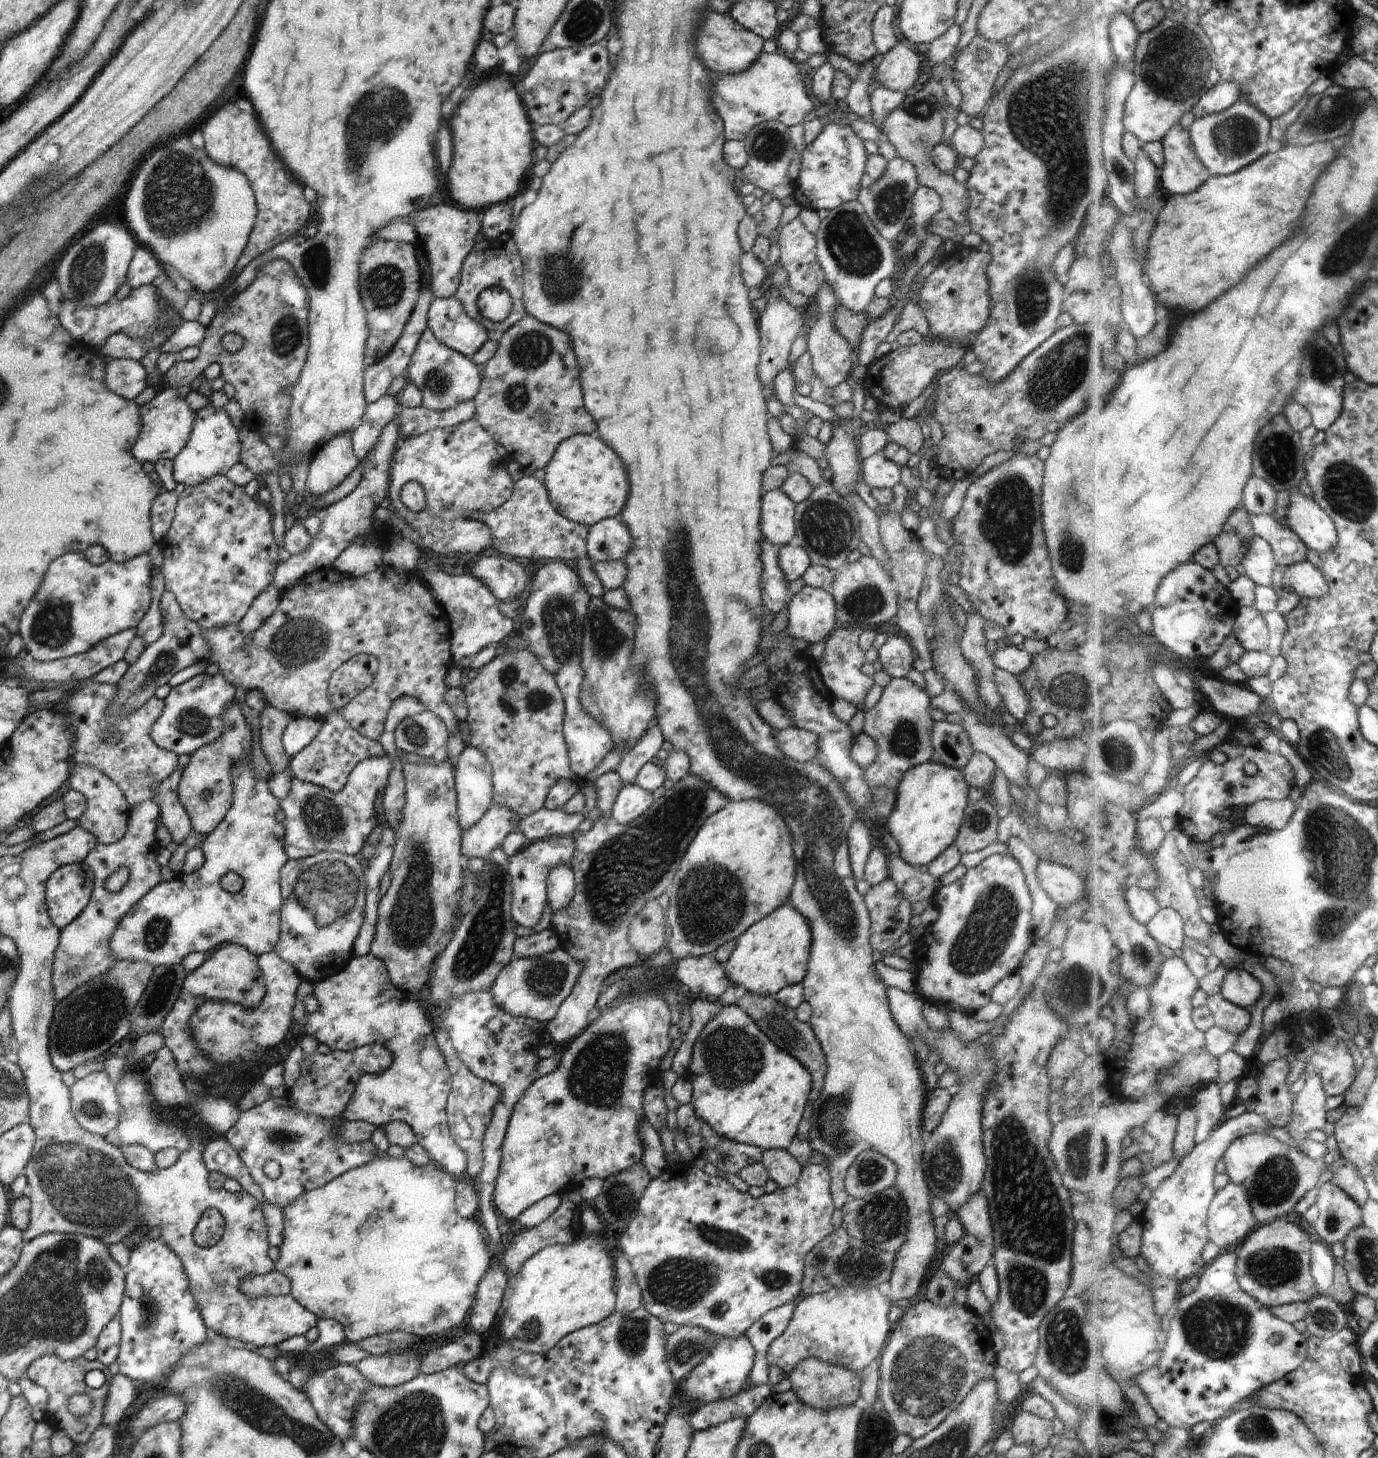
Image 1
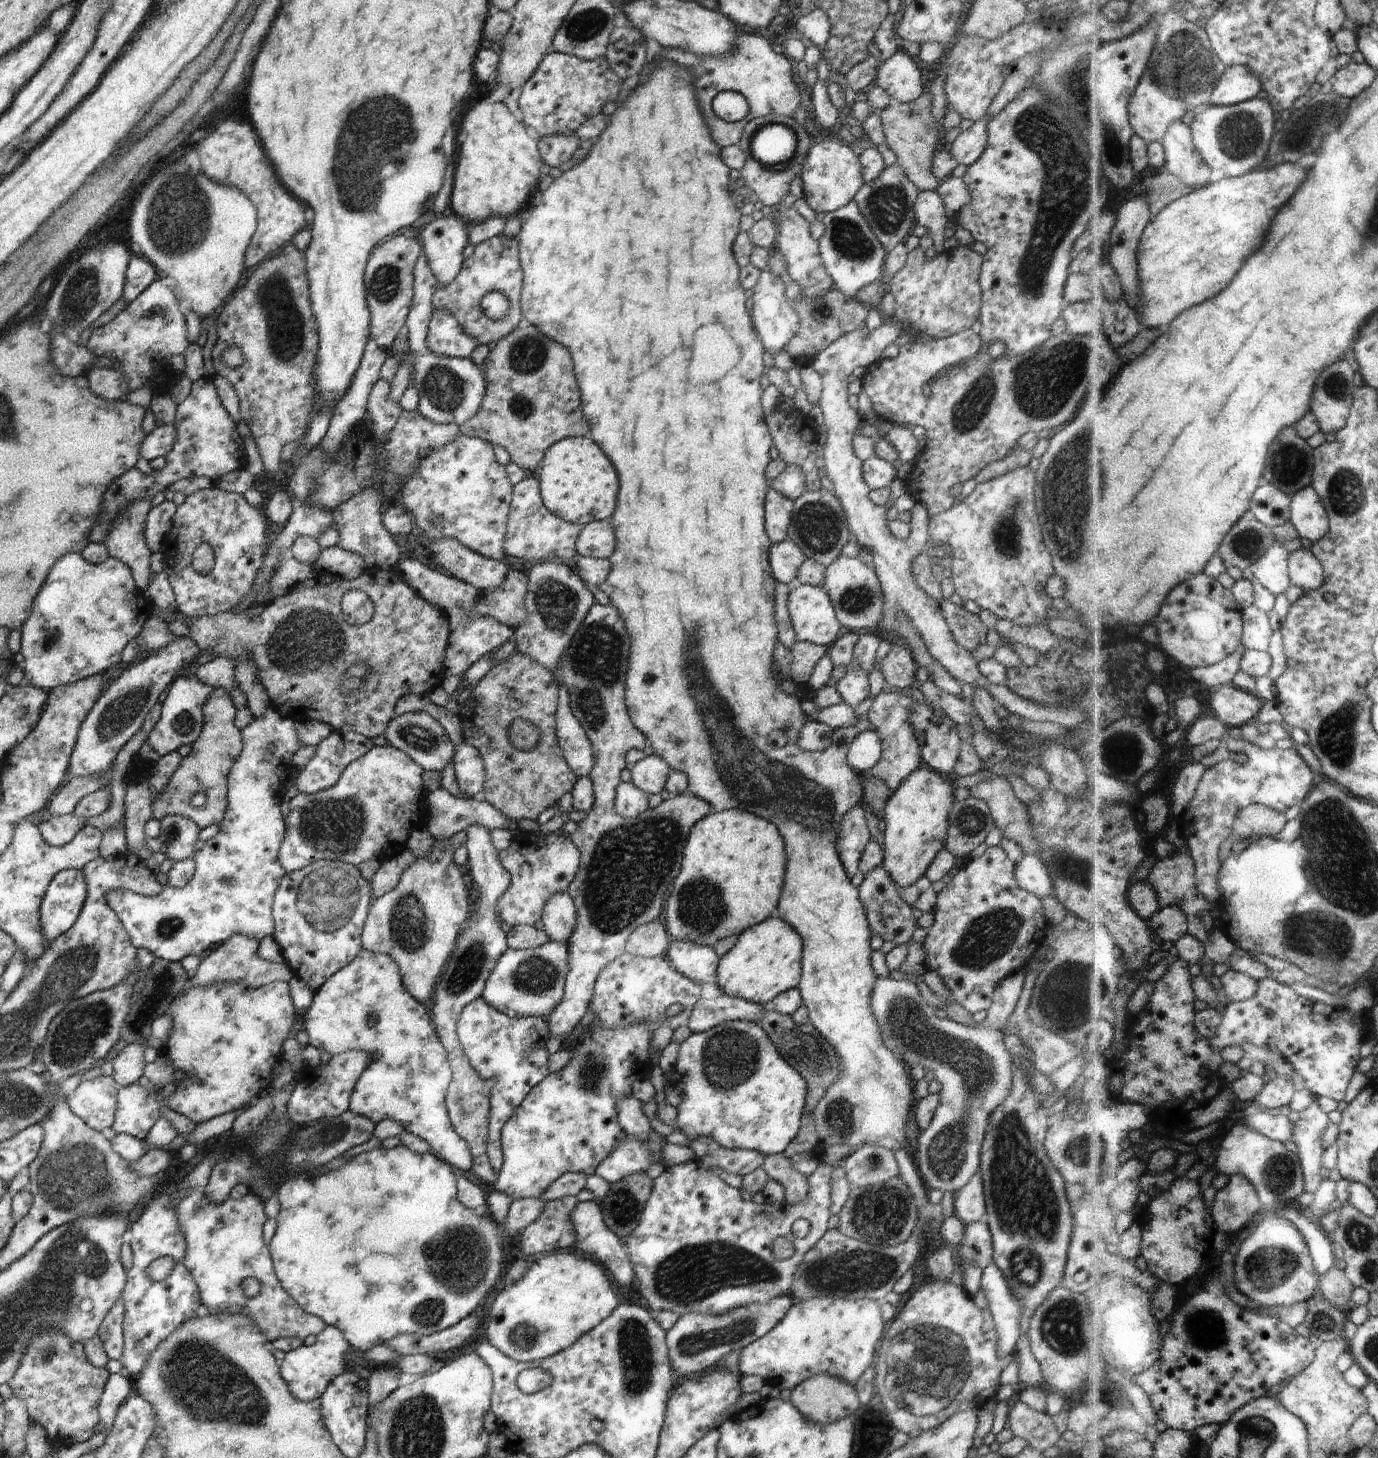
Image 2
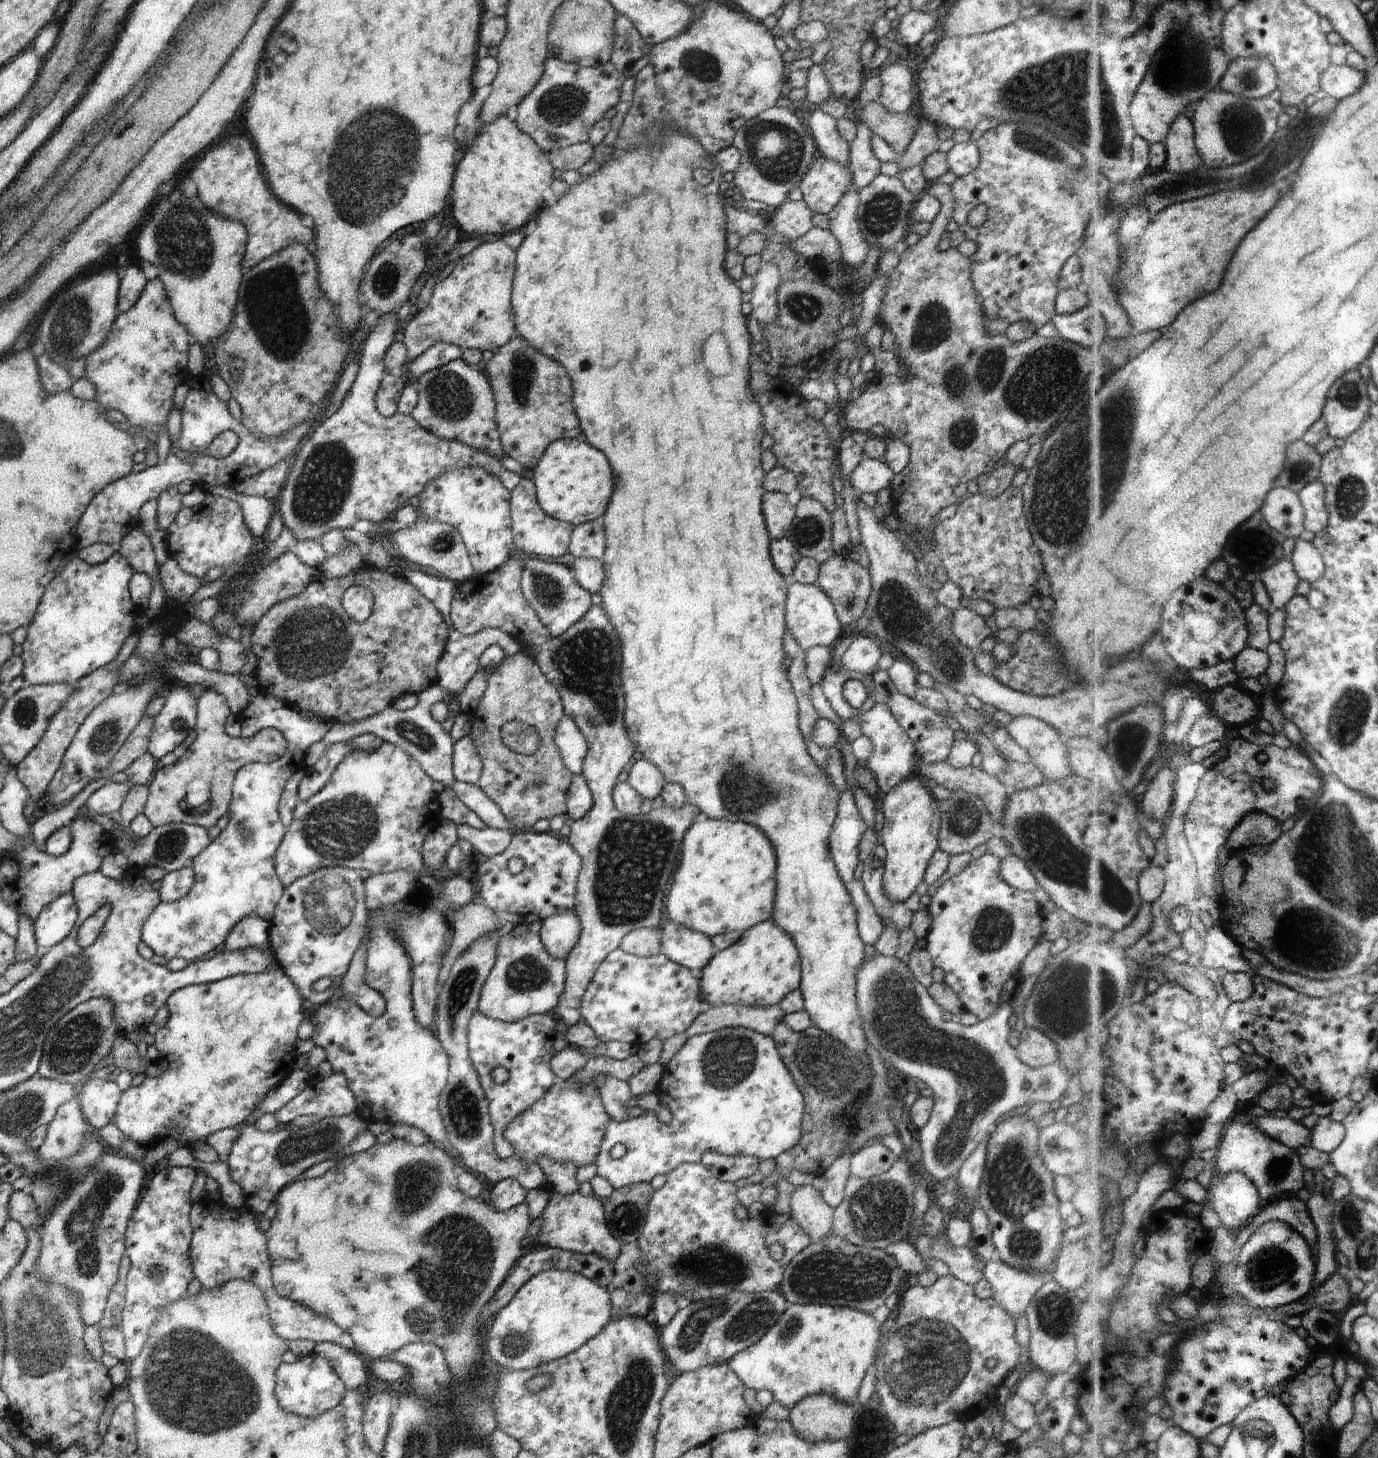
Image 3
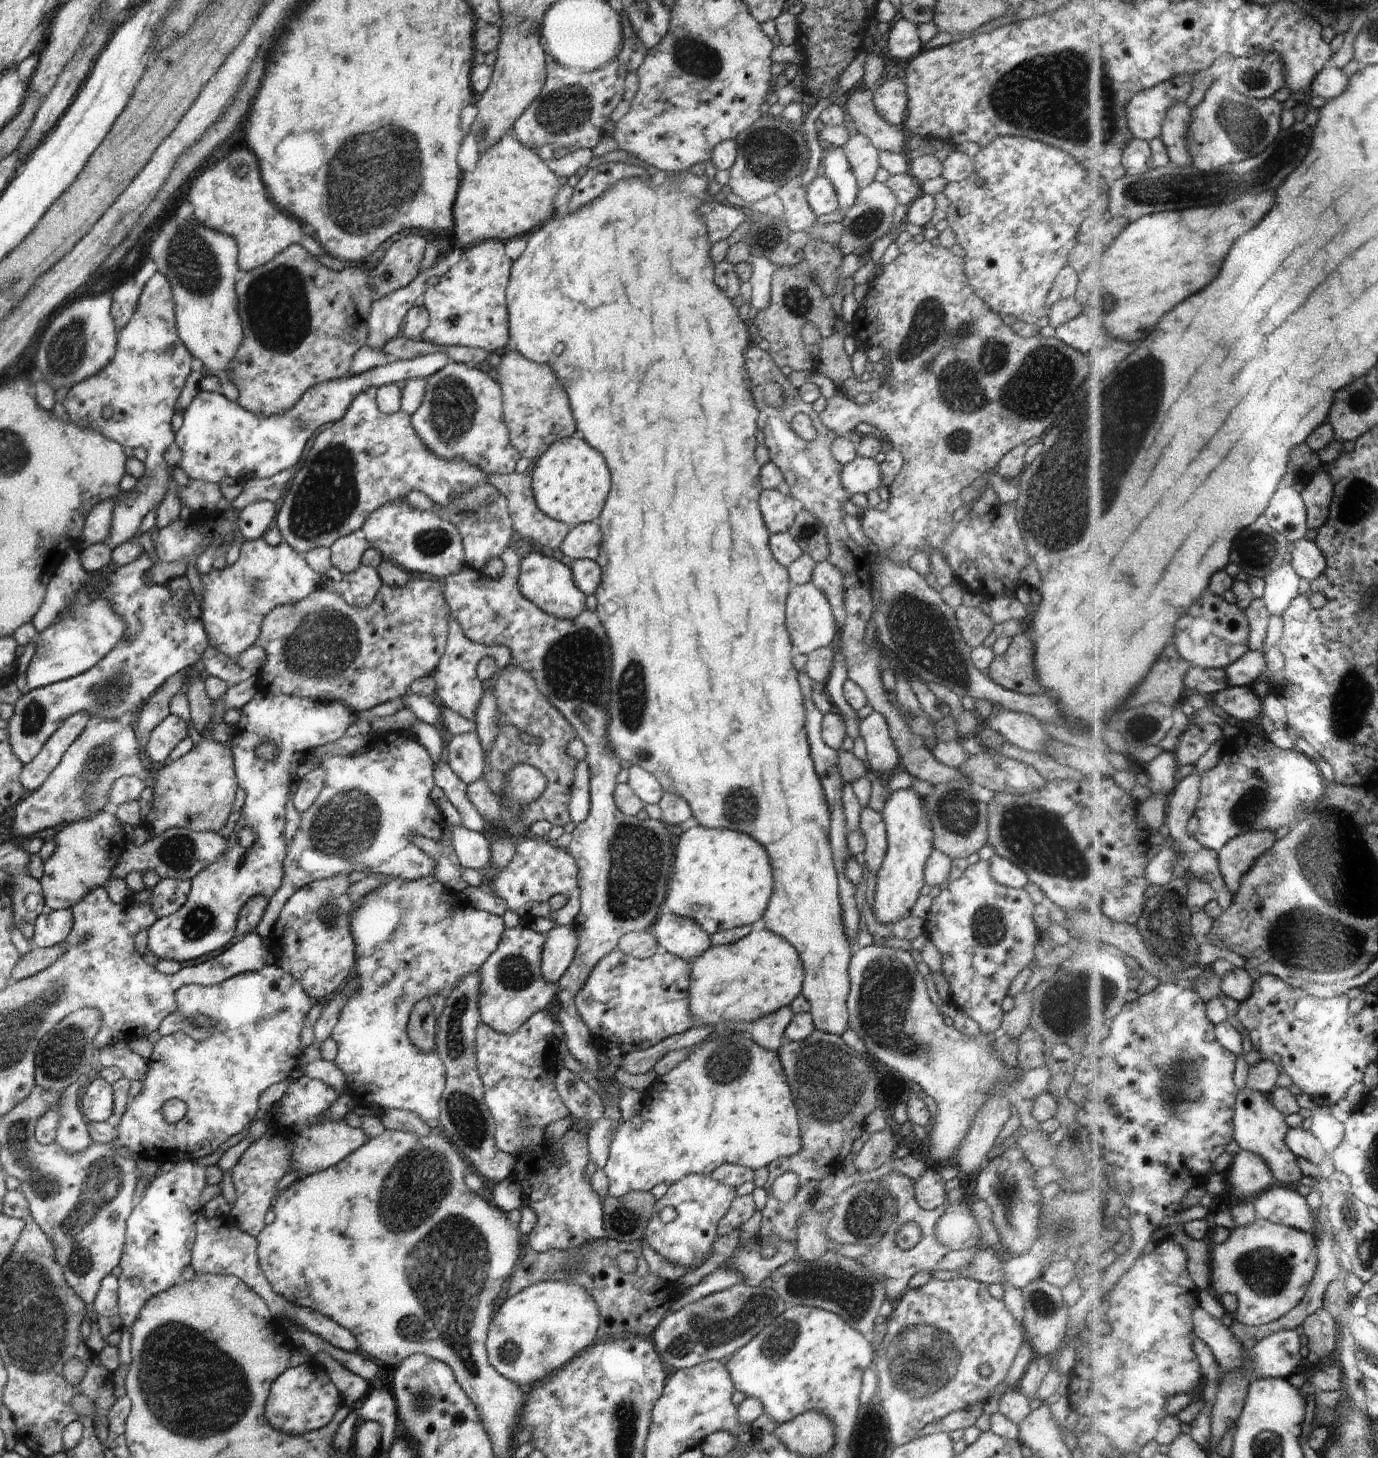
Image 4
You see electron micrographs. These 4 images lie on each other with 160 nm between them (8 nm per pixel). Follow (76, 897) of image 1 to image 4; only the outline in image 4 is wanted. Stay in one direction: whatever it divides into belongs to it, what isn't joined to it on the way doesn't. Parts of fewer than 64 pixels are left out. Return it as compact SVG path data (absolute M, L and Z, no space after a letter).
M58 909L35 920L32 942L36 947L47 949L67 940L73 925L73 912Z

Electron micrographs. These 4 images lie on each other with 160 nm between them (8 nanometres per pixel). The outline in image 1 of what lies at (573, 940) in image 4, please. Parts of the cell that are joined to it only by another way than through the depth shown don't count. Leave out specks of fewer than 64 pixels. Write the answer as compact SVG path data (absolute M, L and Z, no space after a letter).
M560 864L548 872L547 903L553 913L564 910L570 904L575 886L576 880L574 880L574 872L570 865Z

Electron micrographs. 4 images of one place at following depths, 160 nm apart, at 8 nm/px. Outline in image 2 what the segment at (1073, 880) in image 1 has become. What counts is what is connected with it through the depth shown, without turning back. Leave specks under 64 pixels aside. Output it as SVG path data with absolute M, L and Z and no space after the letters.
M1024 854L1015 862L1014 878L1026 892L1039 899L1053 895L1053 882L1041 858L1036 855Z

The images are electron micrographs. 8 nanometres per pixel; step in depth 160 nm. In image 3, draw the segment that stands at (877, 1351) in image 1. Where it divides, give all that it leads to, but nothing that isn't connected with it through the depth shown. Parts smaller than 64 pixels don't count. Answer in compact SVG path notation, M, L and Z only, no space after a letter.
M792 1304L752 1346L735 1354L727 1363L745 1388L770 1391L774 1401L788 1410L808 1395L828 1395L842 1404L858 1407L857 1394L868 1366L875 1362L882 1326L872 1315L846 1307Z

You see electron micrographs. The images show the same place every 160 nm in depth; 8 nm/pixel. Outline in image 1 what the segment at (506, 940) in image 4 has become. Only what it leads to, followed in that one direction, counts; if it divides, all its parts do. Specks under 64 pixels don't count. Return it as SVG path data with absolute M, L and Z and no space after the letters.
M559 947L544 956L510 960L496 976L489 992L494 998L494 1004L508 1014L533 1019L545 1025L556 1017L560 1004L579 983L580 972L582 964Z

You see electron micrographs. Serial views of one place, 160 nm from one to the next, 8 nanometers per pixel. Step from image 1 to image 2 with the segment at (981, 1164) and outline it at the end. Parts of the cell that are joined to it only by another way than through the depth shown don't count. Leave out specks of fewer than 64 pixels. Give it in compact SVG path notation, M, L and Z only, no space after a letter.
M1025 970L1003 978L997 985L990 1008L986 1011L986 1020L977 1026L967 1027L949 1017L939 1018L918 987L908 979L895 980L889 976L877 976L872 987L870 1006L876 1017L883 1043L912 1068L922 1066L935 1074L940 1082L940 1104L936 1107L933 1119L928 1128L918 1136L918 1152L915 1159L917 1170L927 1186L944 1192L956 1193L979 1170L981 1163L981 1146L987 1131L990 1115L1002 1104L1012 1088L1012 1067L1014 1059L1004 1046L1006 1024L1012 1019L1012 1013L1024 986Z

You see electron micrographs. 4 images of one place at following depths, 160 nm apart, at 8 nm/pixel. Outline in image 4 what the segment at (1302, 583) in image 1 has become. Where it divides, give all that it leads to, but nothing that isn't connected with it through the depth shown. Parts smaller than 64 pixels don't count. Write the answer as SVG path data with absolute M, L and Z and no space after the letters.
M1300 539L1291 552L1292 565L1302 578L1314 581L1328 572L1328 561L1317 541Z

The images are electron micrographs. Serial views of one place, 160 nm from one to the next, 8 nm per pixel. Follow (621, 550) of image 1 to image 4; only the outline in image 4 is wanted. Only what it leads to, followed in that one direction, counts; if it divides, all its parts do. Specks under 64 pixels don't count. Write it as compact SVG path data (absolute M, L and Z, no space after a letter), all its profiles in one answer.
M587 522L571 527L559 546L562 554L574 559L590 559L599 557L601 530L597 522Z

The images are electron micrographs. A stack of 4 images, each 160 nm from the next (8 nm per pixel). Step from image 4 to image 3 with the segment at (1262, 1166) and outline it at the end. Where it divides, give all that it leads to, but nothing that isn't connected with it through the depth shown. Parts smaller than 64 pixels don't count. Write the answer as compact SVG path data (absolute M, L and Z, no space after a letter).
M1238 1169L1229 1172L1213 1188L1213 1208L1220 1214L1220 1222L1230 1228L1246 1226L1248 1218L1258 1216L1265 1205L1255 1180Z

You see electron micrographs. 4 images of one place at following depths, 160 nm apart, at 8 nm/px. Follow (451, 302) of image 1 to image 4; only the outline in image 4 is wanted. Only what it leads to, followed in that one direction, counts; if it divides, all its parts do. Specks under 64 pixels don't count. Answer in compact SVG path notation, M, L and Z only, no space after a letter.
M437 352L413 359L396 360L360 374L346 374L342 378L327 380L308 388L302 398L280 416L276 413L270 416L259 415L247 411L237 401L232 402L220 393L200 390L183 412L183 424L175 432L175 443L183 454L178 467L190 479L217 485L226 476L242 482L272 478L276 473L298 464L306 442L316 429L324 424L338 422L346 414L351 402L367 388L377 390L394 382L427 379L448 363L450 359L443 352Z

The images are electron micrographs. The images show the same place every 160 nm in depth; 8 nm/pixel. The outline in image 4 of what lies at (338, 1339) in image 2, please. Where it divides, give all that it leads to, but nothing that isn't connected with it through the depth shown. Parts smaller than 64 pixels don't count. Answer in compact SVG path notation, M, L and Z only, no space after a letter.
M315 1361L288 1368L270 1387L264 1414L269 1425L290 1436L300 1436L307 1432L324 1428L342 1406L340 1391L332 1384L327 1372Z

